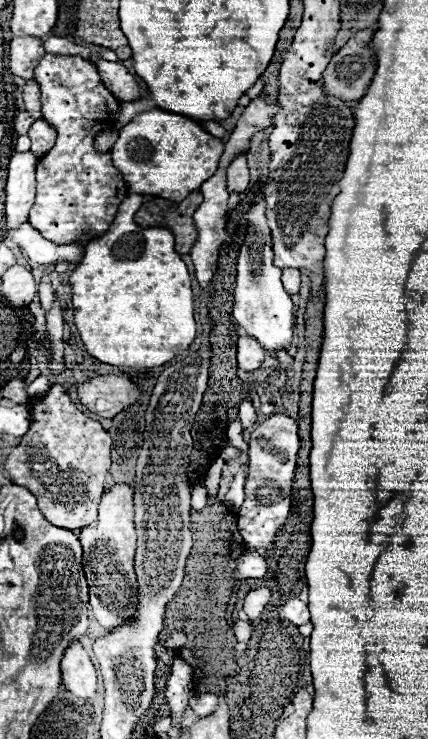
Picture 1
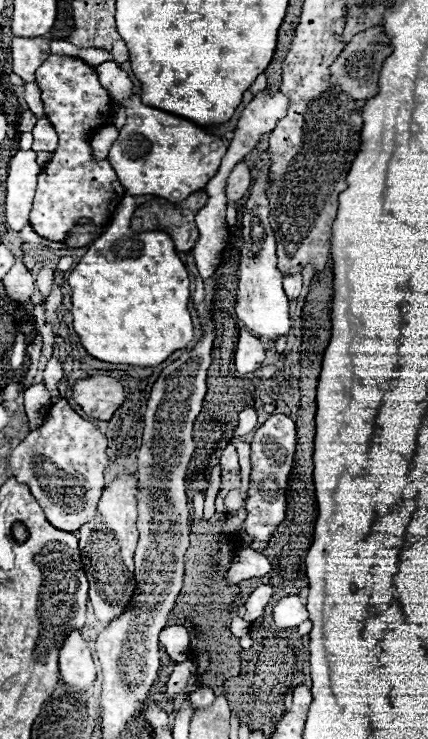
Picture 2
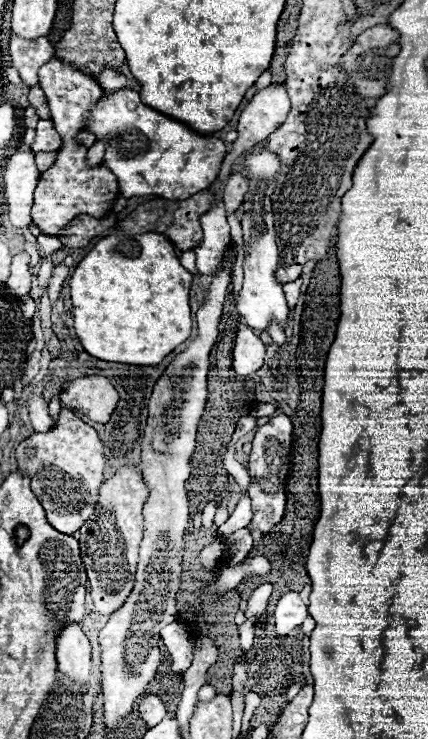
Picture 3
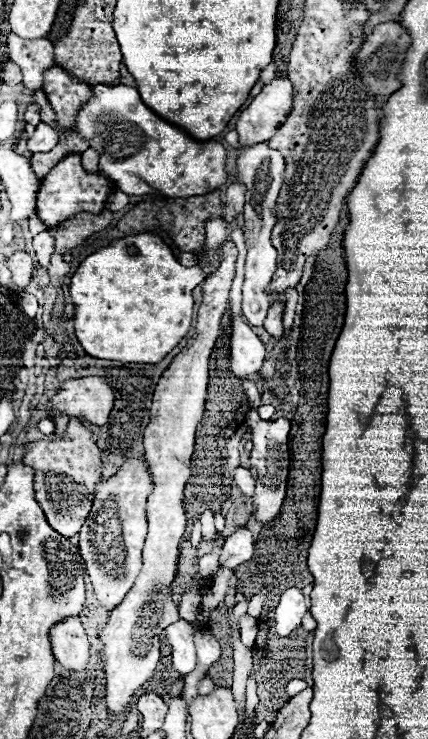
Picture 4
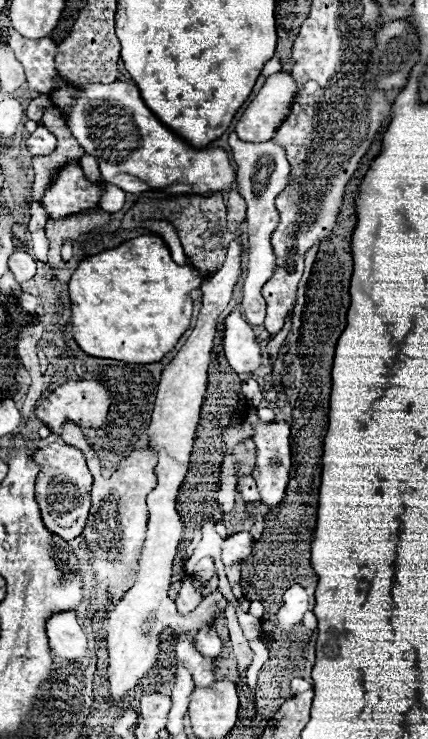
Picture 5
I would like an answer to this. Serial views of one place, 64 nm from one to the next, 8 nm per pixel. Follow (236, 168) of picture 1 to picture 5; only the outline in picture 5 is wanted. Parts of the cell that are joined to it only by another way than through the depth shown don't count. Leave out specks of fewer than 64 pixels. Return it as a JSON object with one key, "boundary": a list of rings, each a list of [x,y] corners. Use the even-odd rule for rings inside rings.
{"boundary":[[[232,188],[232,190],[228,192],[228,204],[226,204],[226,208],[228,208],[228,216],[226,216],[228,224],[226,224],[226,230],[228,230],[228,232],[236,232],[238,226],[240,226],[240,222],[242,222],[244,216],[246,216],[246,202],[244,202],[244,198],[240,196],[238,190]]]}

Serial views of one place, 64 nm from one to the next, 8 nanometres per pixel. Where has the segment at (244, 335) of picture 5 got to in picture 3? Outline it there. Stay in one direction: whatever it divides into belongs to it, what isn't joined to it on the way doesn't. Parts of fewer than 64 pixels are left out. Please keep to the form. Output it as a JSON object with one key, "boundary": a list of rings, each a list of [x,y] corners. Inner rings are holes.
{"boundary":[[[244,324],[238,326],[236,344],[234,344],[234,362],[232,368],[240,376],[250,376],[258,368],[262,368],[264,362],[264,344],[262,340]]]}

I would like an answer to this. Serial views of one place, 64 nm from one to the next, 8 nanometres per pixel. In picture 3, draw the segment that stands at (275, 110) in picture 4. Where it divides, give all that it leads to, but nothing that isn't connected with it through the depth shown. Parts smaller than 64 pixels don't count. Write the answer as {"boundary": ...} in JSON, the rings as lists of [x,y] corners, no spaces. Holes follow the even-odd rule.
{"boundary":[[[270,84],[260,90],[238,118],[238,138],[232,144],[234,156],[244,156],[258,142],[266,140],[290,110],[290,98],[282,84]]]}

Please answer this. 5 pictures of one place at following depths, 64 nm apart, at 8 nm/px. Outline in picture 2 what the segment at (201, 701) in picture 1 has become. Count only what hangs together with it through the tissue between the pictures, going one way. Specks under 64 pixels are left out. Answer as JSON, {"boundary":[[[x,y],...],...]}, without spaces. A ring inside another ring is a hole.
{"boundary":[[[200,688],[200,690],[196,690],[196,692],[190,694],[190,704],[192,704],[192,708],[200,710],[200,708],[206,708],[208,704],[212,704],[214,698],[216,698],[216,696],[214,696],[212,690],[208,690],[208,688]]]}

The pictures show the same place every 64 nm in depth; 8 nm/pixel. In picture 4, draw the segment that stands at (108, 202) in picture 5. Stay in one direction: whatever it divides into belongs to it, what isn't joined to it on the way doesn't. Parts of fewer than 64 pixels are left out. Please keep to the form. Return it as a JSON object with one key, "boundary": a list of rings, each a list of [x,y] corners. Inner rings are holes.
{"boundary":[[[116,190],[116,194],[112,194],[110,200],[108,200],[108,210],[110,210],[110,212],[118,212],[118,210],[122,210],[126,204],[128,204],[128,196],[126,196],[124,192]]]}

